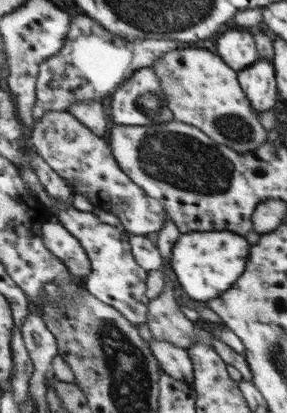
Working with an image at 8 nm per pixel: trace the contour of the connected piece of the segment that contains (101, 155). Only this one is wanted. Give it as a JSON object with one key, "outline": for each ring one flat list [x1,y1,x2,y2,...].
{"outline":[[69,110,48,111,44,119,37,121,31,142,48,164,69,181,77,194,117,216,124,232,129,235,158,232,170,219,164,205,147,196,118,166,111,152,110,139,95,134]]}

